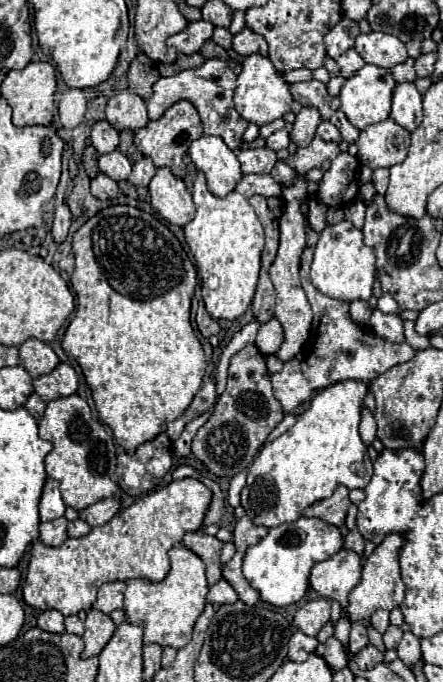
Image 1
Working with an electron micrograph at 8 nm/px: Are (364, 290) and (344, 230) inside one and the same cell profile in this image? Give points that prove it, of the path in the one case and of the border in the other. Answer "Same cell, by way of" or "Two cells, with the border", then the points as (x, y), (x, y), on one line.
Same cell, by way of (366, 280), (351, 262)

